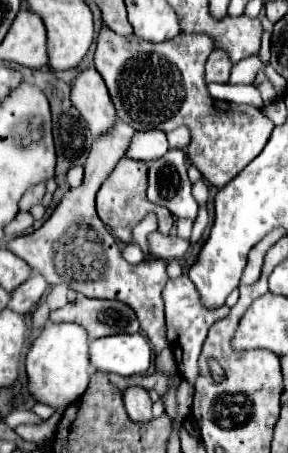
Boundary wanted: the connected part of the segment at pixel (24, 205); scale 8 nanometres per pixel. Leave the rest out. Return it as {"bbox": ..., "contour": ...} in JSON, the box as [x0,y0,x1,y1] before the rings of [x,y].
{"bbox":[20,183,46,211],"contour":[[[44,183],[30,187],[30,189],[24,193],[24,197],[20,199],[20,211],[28,211],[32,205],[40,203],[42,197],[44,197],[44,193],[46,193],[46,185],[44,185]]]}

